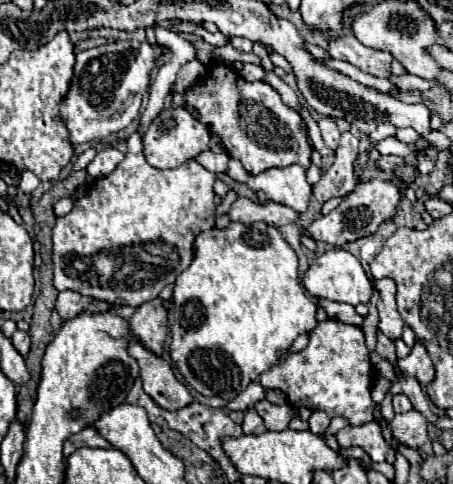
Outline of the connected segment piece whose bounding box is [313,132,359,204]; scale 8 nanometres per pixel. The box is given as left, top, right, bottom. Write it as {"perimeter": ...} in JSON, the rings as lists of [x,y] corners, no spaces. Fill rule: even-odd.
{"perimeter":[[[351,132],[341,134],[339,148],[335,150],[335,164],[323,172],[321,180],[313,186],[313,194],[317,202],[325,204],[331,198],[345,196],[355,188],[355,174],[353,174],[353,160],[357,158],[357,144],[359,140]]]}

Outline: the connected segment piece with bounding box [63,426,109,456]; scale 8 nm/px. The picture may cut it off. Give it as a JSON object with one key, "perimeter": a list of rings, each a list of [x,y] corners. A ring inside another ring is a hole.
{"perimeter":[[[83,428],[81,432],[69,436],[63,444],[63,456],[71,456],[79,448],[109,448],[109,442],[103,440],[93,428]]]}

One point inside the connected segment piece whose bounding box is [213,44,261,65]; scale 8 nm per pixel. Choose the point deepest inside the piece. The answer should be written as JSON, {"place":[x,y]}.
{"place":[227,53]}

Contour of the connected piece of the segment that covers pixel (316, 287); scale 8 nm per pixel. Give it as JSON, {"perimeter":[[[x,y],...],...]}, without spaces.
{"perimeter":[[[333,248],[333,250],[327,250],[325,254],[317,256],[315,262],[309,266],[309,270],[303,276],[303,286],[315,298],[327,298],[327,300],[345,302],[351,306],[367,304],[373,294],[373,284],[367,278],[359,258],[355,258],[351,252],[347,252],[343,248]]]}

